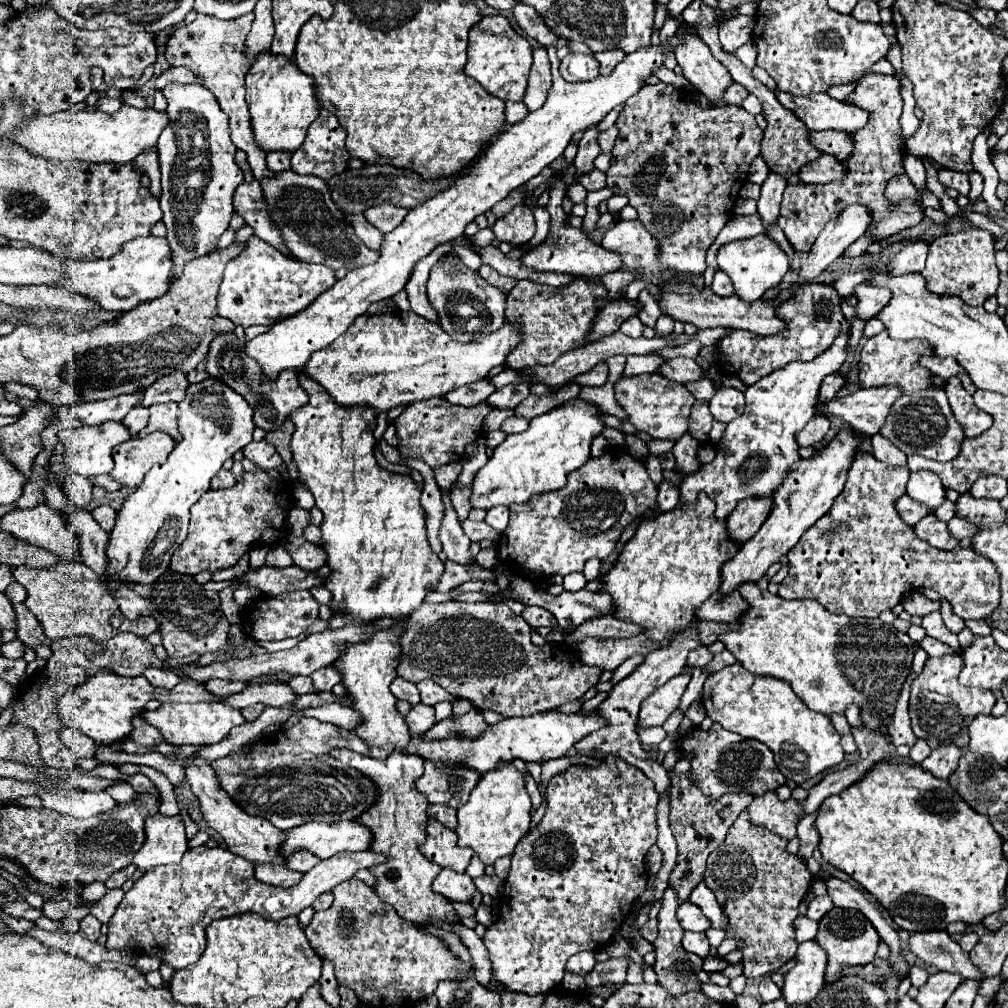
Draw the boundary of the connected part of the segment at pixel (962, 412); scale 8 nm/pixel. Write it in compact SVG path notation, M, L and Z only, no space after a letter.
M951 378L945 384L945 392L947 392L947 398L949 398L951 410L955 414L955 420L963 426L965 438L975 438L993 424L993 418L973 404L971 394L965 392L959 378Z

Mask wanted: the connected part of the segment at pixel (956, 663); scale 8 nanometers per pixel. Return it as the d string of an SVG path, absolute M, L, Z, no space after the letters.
M957 652L943 654L937 658L927 658L923 672L911 684L911 700L909 700L909 716L913 724L913 732L917 738L927 740L931 748L939 744L957 744L963 748L967 744L967 726L977 714L989 714L995 696L983 688L967 688L957 682L959 668L963 668L963 660Z

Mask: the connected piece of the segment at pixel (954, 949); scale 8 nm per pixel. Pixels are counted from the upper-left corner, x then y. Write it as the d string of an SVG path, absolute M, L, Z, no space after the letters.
M945 930L915 932L909 938L909 948L921 962L939 972L979 978L979 970L971 964L969 954Z

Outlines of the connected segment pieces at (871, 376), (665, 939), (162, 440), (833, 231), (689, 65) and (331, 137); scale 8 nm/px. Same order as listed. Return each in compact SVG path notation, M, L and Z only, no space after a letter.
M879 332L877 336L869 338L861 350L861 360L859 360L859 384L861 388L873 388L873 386L897 386L903 394L907 392L919 392L919 388L927 388L931 384L943 386L945 382L941 378L931 380L931 372L927 368L921 368L917 364L919 356L931 354L927 344L915 344L911 342L899 342L887 336L887 332Z
M665 890L665 894L663 894L663 908L659 910L659 916L657 916L659 918L659 936L653 942L655 954L657 954L653 970L655 970L657 978L659 978L659 984L663 988L667 988L669 994L681 996L681 994L685 994L689 990L701 990L701 980L699 980L697 974L703 970L703 958L683 950L681 938L683 938L685 930L679 926L679 920L675 918L675 908L679 908L679 902L675 900L675 892Z
M163 432L121 442L113 448L115 468L109 476L121 486L137 488L153 464L163 464L167 460L171 448L175 448L175 442Z
M851 204L839 212L823 232L817 236L809 256L803 260L799 268L799 276L803 282L817 278L831 262L835 262L849 244L853 244L871 224L871 208L867 204Z
M691 36L683 46L675 48L675 58L683 68L683 76L711 102L711 106L719 106L719 100L723 100L733 78L729 70L713 58L707 44L701 38Z
M321 108L321 112L315 118L315 122L309 126L309 132L307 132L305 142L291 156L291 170L297 172L297 174L313 174L313 176L319 176L323 180L329 180L331 176L347 170L349 158L351 156L345 150L345 132L339 126L337 116L333 116L329 110Z

